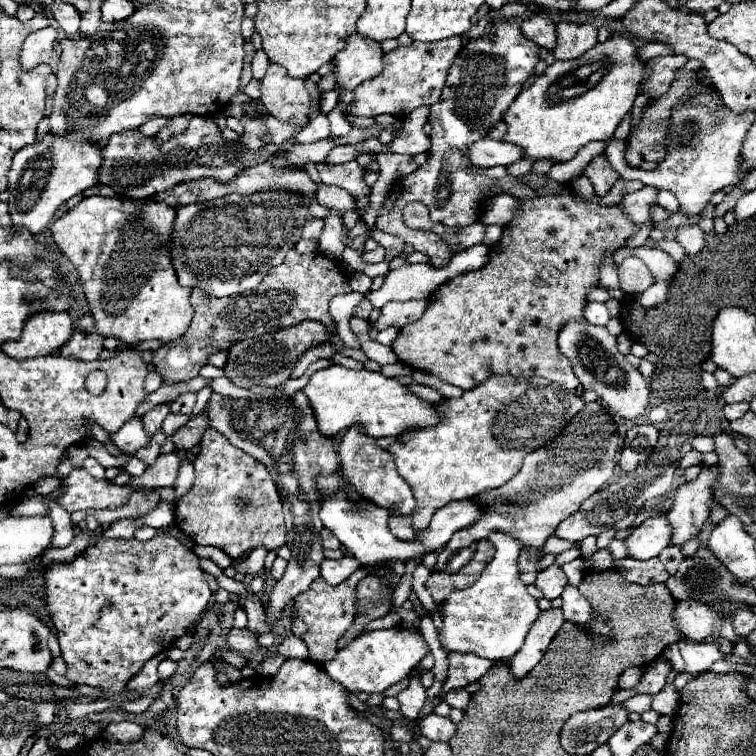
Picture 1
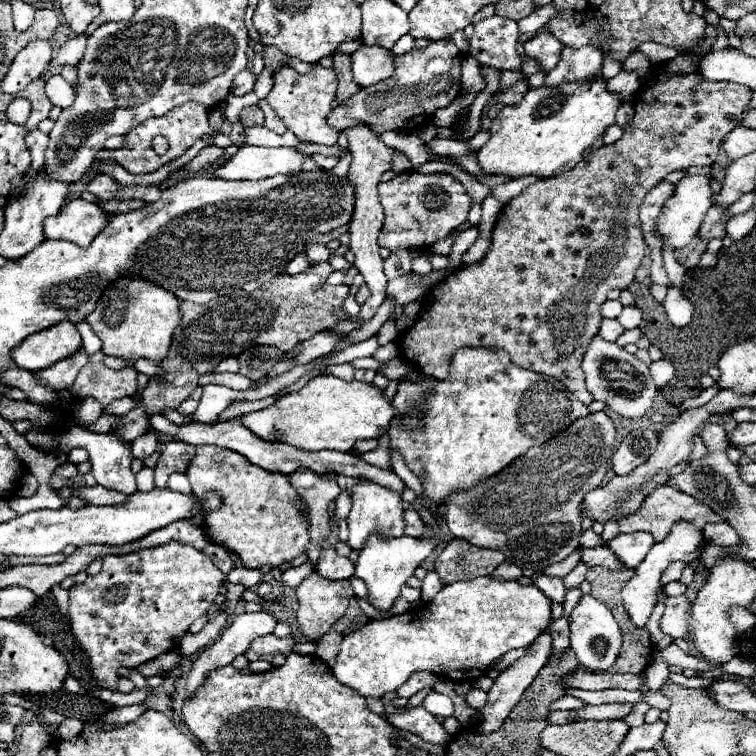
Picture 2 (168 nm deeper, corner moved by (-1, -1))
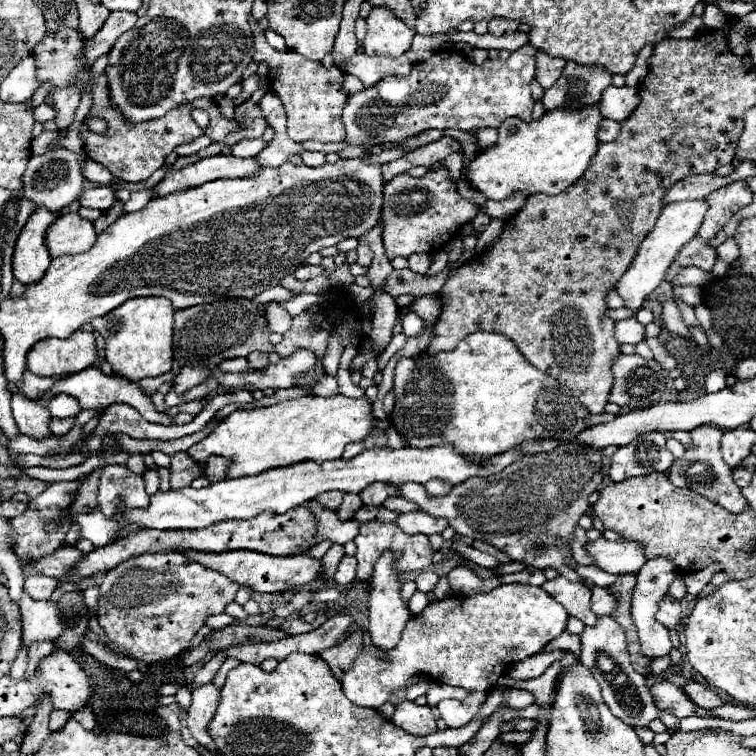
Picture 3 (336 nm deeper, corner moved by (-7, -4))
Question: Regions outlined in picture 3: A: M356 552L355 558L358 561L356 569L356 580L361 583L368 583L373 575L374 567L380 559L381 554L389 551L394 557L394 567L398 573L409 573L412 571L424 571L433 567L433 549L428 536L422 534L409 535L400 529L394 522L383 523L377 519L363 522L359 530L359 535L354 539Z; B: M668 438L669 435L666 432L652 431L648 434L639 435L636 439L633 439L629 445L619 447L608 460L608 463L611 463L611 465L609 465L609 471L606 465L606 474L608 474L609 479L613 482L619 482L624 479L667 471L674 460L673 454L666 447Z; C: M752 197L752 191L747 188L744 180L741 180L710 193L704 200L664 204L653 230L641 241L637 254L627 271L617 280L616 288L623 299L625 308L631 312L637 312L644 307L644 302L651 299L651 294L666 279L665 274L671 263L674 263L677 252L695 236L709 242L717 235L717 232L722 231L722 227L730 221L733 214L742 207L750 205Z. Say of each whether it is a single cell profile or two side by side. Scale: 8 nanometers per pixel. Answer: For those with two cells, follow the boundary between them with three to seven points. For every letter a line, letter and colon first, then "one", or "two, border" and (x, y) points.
A: one
B: one
C: two, border (704, 200), (707, 207), (702, 221), (696, 230), (696, 235)

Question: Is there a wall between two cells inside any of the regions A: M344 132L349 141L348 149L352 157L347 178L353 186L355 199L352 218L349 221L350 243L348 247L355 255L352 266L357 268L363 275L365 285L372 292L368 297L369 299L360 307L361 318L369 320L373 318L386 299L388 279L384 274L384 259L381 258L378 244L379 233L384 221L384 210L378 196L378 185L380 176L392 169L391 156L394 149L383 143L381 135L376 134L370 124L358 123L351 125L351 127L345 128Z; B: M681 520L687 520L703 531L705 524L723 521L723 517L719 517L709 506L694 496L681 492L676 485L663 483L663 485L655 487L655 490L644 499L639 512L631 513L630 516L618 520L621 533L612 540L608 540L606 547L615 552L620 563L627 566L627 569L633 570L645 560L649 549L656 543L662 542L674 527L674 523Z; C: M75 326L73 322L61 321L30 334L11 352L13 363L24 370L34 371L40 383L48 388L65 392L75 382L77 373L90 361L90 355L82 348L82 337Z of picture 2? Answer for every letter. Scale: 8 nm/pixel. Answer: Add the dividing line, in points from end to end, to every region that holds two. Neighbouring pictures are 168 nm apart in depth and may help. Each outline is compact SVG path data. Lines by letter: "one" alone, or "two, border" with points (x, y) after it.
A: one
B: two, border (621, 533), (635, 530), (647, 531), (656, 542)
C: two, border (81, 347), (47, 367), (34, 371)

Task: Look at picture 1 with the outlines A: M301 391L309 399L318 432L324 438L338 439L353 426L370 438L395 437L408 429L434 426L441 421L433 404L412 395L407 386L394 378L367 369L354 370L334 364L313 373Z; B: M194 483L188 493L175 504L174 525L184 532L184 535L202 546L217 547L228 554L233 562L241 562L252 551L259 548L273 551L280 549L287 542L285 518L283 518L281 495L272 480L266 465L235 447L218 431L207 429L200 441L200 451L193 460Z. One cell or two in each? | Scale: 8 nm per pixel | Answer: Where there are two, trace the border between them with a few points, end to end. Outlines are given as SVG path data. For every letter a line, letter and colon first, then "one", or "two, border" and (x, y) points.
A: one
B: one

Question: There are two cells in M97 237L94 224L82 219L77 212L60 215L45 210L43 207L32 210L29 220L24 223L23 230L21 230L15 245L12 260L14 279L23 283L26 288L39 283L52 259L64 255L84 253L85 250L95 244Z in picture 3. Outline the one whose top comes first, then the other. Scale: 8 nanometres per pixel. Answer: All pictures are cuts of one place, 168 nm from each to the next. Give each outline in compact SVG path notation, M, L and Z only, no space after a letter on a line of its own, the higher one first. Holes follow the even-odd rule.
M43 207L32 210L17 239L12 271L14 279L23 283L26 288L39 283L49 268L52 259L49 251L46 251L45 231L57 217L58 214Z
M74 212L58 214L45 231L46 251L50 259L84 253L98 237L94 224Z

